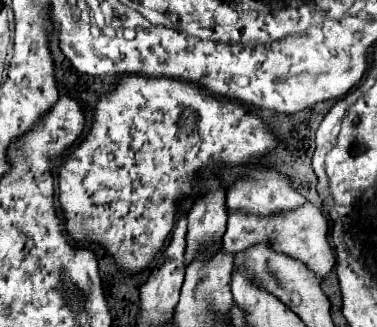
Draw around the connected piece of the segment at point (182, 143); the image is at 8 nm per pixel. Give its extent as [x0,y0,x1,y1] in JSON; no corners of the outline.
[58,76,278,274]

